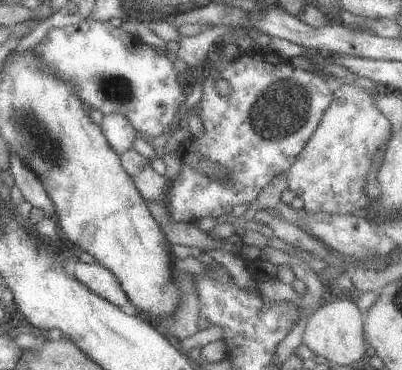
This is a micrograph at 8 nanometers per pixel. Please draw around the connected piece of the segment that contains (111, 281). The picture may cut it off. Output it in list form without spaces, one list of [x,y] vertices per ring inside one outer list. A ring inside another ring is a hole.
[[[76,262],[74,278],[94,294],[122,309],[129,309],[128,297],[116,276],[98,263]]]

